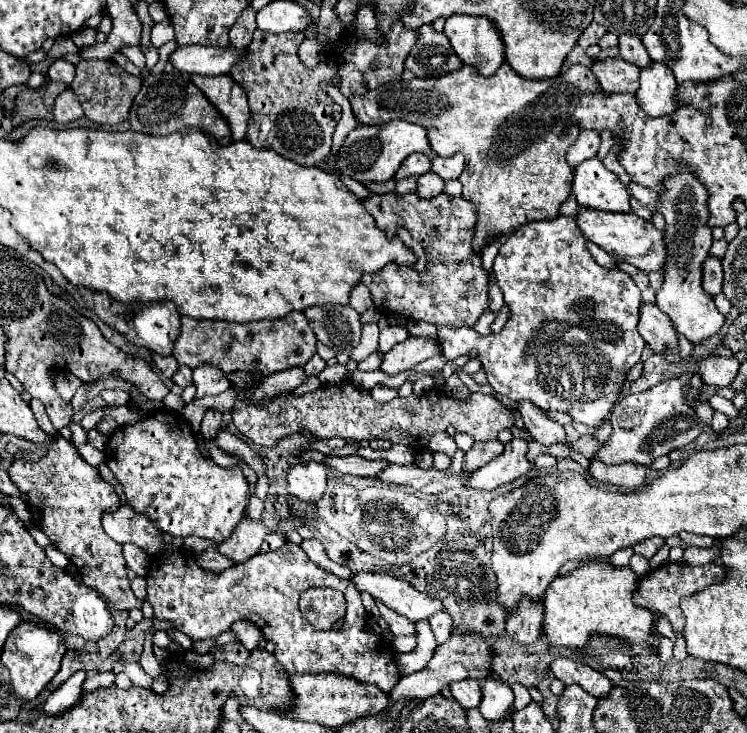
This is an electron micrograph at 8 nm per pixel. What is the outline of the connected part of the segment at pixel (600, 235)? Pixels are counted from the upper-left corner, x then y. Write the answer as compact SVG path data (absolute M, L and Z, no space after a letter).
M585 206L577 208L575 218L577 218L577 224L581 226L581 232L585 234L585 238L595 242L597 246L601 246L617 262L629 262L645 272L663 270L663 262L665 262L665 254L667 254L665 242L663 242L663 232L657 230L651 222L645 222L643 218L639 218L633 212L605 214L601 210L585 210Z

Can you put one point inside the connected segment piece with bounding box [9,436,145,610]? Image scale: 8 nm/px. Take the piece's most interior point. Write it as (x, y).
(67, 496)

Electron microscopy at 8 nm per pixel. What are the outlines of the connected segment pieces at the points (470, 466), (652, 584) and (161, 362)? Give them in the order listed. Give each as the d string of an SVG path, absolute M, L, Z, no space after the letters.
M489 440L489 442L475 442L471 446L471 450L465 454L465 462L463 462L463 470L477 470L485 464L489 464L493 458L497 458L497 454L501 454L505 446L499 440Z
M669 562L665 566L661 566L657 572L653 572L649 578L641 580L637 584L637 590L635 590L635 604L639 606L645 606L649 608L653 614L655 614L655 620L657 620L657 614L663 614L669 618L673 630L683 630L683 610L679 608L679 600L683 596L689 596L693 592L699 592L703 590L705 586L713 584L713 582L719 582L721 578L725 576L725 568L721 566L715 566L715 564L705 564L705 566L689 566L685 562Z
M151 354L151 360L153 360L153 364L161 370L161 374L167 376L167 378L171 378L171 376L175 374L175 370L179 368L179 364L177 364L177 360L175 360L173 356L159 356L159 354Z

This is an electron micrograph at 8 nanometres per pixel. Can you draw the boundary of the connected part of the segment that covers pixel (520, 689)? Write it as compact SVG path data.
M517 684L517 686L511 686L511 690L515 694L515 710L517 708L525 708L531 702L531 696L529 696L528 689L525 686Z

